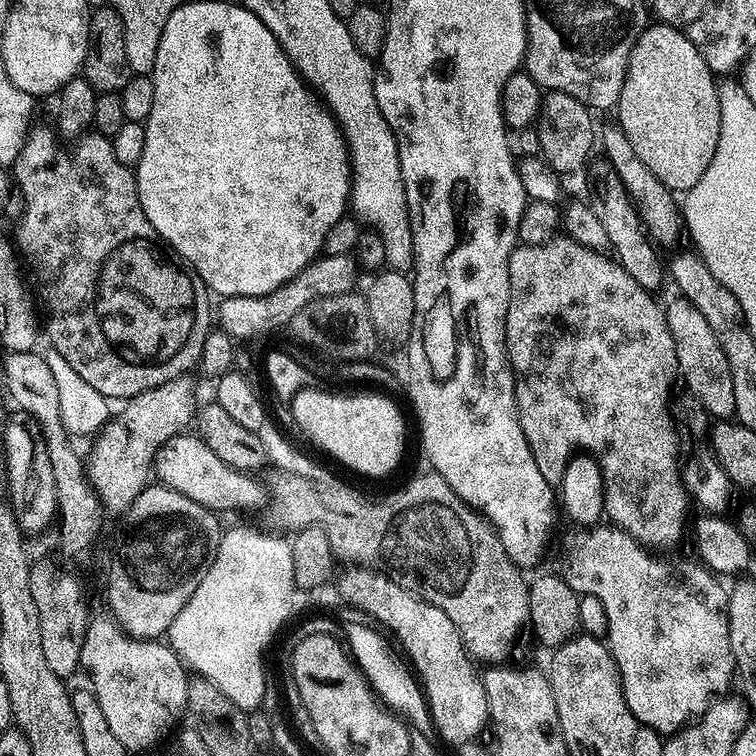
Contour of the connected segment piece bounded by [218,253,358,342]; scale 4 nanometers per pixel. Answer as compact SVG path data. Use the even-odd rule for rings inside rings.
M327 254L308 264L290 282L283 284L278 290L261 296L225 296L218 304L218 324L226 335L236 342L252 340L255 336L264 336L275 328L283 329L306 306L315 300L341 296L352 292L356 284L356 267L358 261L355 255Z

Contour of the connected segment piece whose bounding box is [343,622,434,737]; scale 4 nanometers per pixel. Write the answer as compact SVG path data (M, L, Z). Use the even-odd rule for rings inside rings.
M346 622L343 627L345 643L357 667L364 674L365 680L371 685L377 697L393 713L403 717L415 731L422 733L424 736L431 737L434 732L432 712L428 708L428 701L424 699L423 689L420 687L419 681L405 664L405 661L398 654L397 657L384 642L380 636L382 634L379 631L376 631L377 633L374 632L370 628L372 627L371 625L364 624Z

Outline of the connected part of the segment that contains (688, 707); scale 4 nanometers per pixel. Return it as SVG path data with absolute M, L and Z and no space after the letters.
M601 522L591 526L576 526L564 536L564 545L560 548L559 575L581 596L593 596L602 602L606 609L606 622L608 623L608 634L606 643L612 651L614 662L618 666L618 674L622 682L622 694L626 698L626 706L630 706L630 714L638 718L650 730L661 734L675 734L681 729L689 727L697 718L703 717L714 704L717 698L732 684L732 678L737 675L734 654L731 652L730 626L728 625L728 600L729 589L723 588L721 577L713 572L711 568L704 567L695 559L683 560L680 556L655 556L651 547L645 546L636 540L635 537L623 532L608 522Z

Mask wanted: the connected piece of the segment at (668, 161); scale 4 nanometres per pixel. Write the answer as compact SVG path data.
M663 22L649 23L628 59L628 77L624 80L614 115L630 146L634 146L638 158L642 158L654 178L674 194L689 192L698 178L706 174L706 166L710 166L710 158L714 158L714 150L718 150L722 118L717 77L710 66L706 66L702 54L698 54L694 42L690 42L684 33Z

